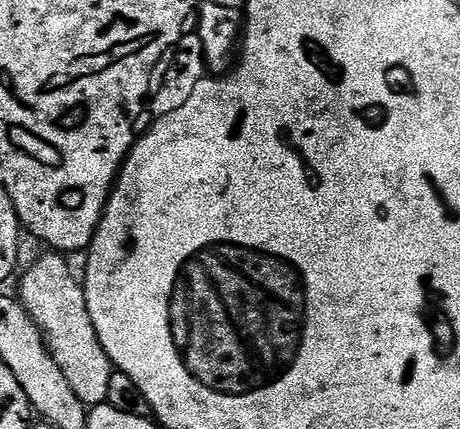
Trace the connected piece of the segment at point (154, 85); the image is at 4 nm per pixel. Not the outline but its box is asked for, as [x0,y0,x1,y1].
[139,18,199,141]

